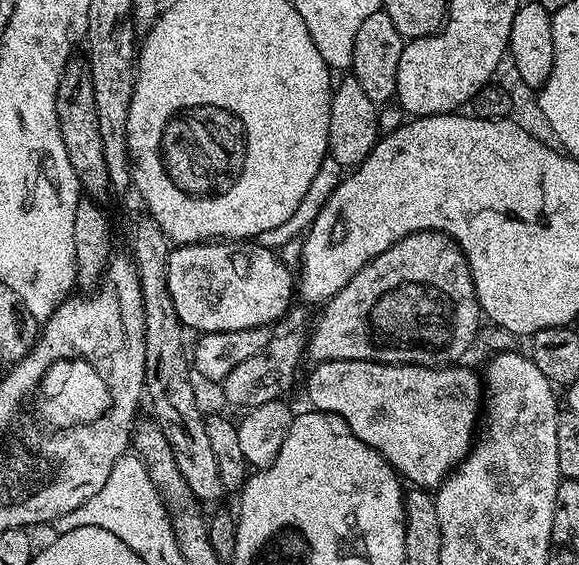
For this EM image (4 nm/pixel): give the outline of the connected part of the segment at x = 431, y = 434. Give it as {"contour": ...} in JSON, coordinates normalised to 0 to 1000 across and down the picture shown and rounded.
{"contour":[[[566,637],[539,655],[534,708],[541,715],[535,717],[546,727],[592,738],[603,759],[653,800],[708,858],[753,865],[808,807],[820,784],[827,738],[834,729],[834,673],[815,650],[739,651],[722,644],[656,644],[639,637]]]}

